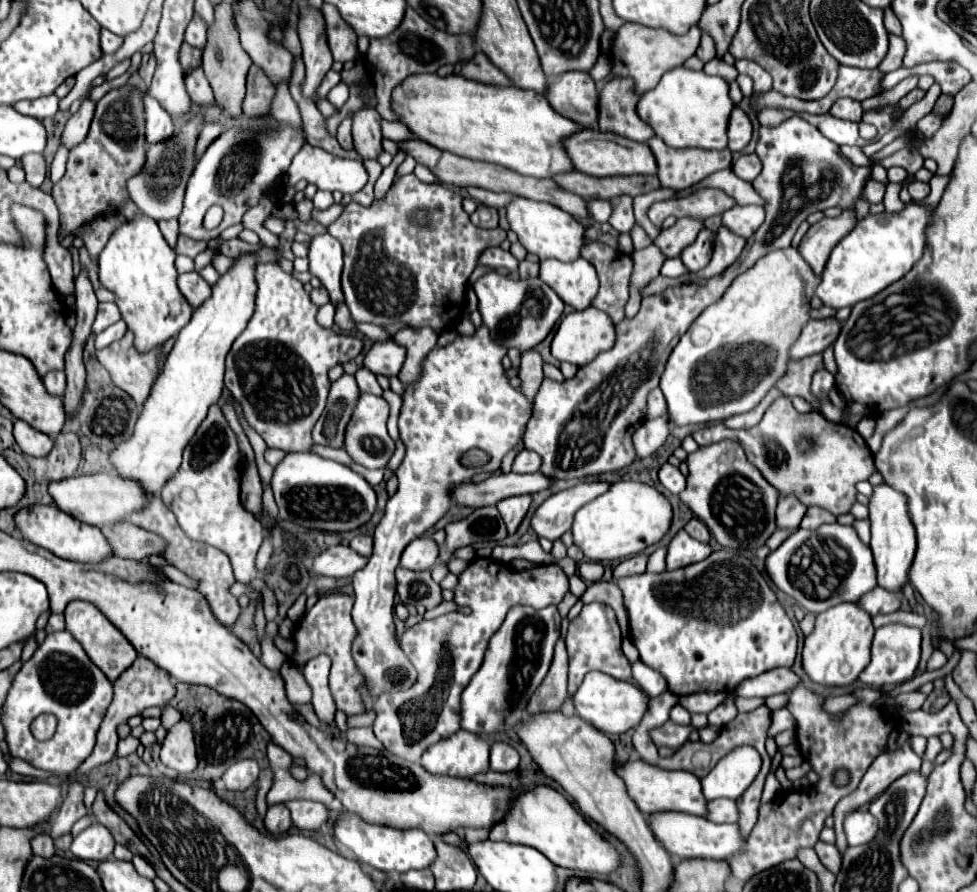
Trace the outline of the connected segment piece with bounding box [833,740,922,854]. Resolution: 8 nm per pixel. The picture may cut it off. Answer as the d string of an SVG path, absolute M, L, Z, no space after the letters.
M907 740L899 750L895 750L895 752L885 752L885 754L881 754L871 766L869 766L869 770L865 772L865 776L863 776L863 780L861 780L861 784L859 784L859 788L853 792L853 794L849 794L847 798L843 798L843 800L839 800L839 804L835 806L835 812L833 812L833 820L835 820L835 846L837 846L837 850L843 854L845 850L847 850L847 838L843 836L843 820L845 820L845 816L847 814L851 814L851 812L855 812L855 810L859 810L859 808L863 808L863 806L867 806L871 800L875 800L885 788L889 788L889 784L893 782L893 780L897 780L899 776L903 776L905 772L911 772L911 770L920 770L922 765L922 759L913 752L909 740Z

